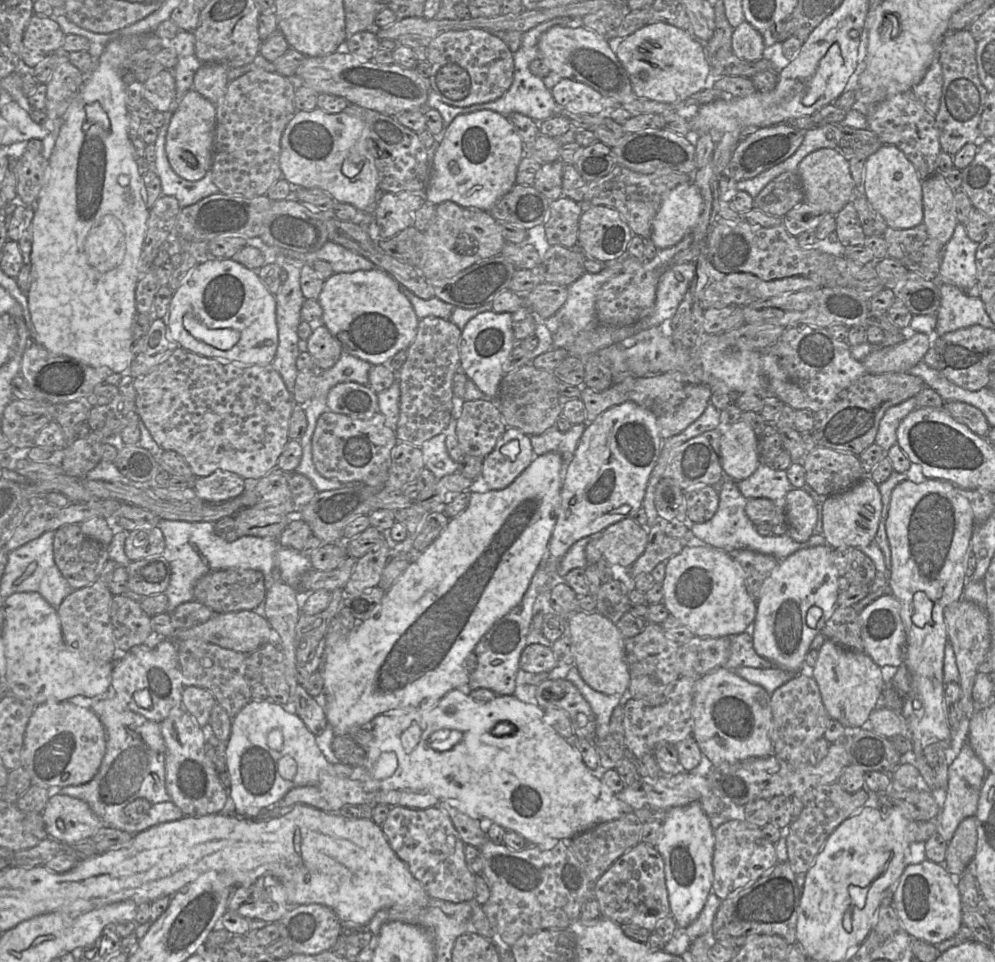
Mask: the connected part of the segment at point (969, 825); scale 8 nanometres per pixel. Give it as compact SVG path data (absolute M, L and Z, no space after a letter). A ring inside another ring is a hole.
M969 816L958 825L953 838L948 843L943 865L952 876L961 876L972 862L976 848L976 817Z

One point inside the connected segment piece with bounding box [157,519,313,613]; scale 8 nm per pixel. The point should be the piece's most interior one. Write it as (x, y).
(192, 549)

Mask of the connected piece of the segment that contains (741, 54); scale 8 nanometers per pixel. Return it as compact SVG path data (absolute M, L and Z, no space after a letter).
M744 20L733 29L731 49L738 58L758 60L763 57L765 48L762 35L747 21Z

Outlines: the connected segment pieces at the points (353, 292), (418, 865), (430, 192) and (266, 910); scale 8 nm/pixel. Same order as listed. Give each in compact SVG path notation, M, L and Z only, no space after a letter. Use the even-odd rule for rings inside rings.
M380 268L334 273L324 281L317 301L323 310L322 323L340 342L343 351L372 365L387 363L400 350L407 350L415 339L420 319L403 293L402 286Z
M393 806L381 827L392 850L408 866L430 898L453 903L474 899L476 875L466 864L466 844L444 809L438 806L426 809Z
M492 110L461 114L445 129L444 137L434 154L431 176L424 190L425 201L435 206L452 201L463 208L489 211L516 184L518 165L525 154L525 144L509 118Z
M273 876L260 877L250 886L236 887L228 900L228 911L266 922L279 921L290 909L286 889Z

